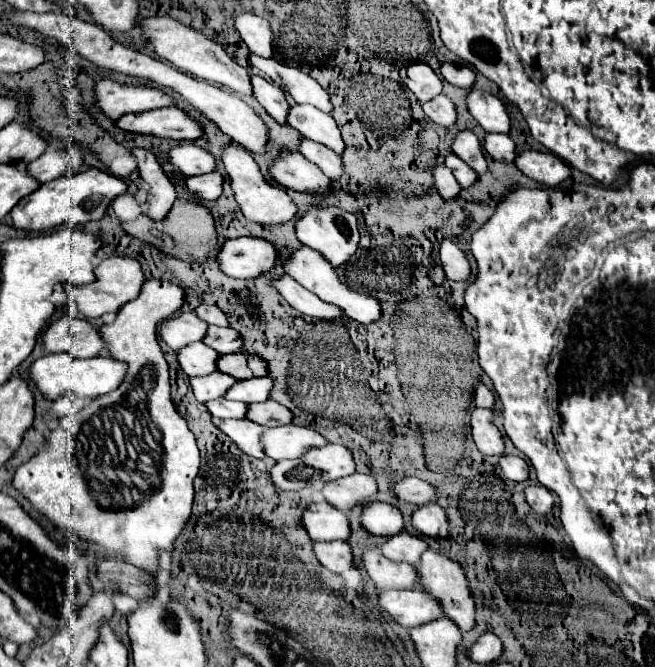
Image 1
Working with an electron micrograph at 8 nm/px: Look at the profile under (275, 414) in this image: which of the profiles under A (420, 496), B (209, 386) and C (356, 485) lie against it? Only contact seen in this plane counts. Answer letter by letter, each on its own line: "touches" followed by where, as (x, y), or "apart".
A: apart
B: apart
C: apart

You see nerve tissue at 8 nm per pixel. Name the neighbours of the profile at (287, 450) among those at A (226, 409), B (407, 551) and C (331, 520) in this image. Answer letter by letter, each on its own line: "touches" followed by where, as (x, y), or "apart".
A: apart
B: apart
C: apart

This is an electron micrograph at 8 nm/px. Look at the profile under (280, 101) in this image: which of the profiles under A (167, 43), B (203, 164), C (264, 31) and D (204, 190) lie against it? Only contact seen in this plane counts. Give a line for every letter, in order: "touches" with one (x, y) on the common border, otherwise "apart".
A: touches (252, 85)
B: apart
C: apart
D: apart

